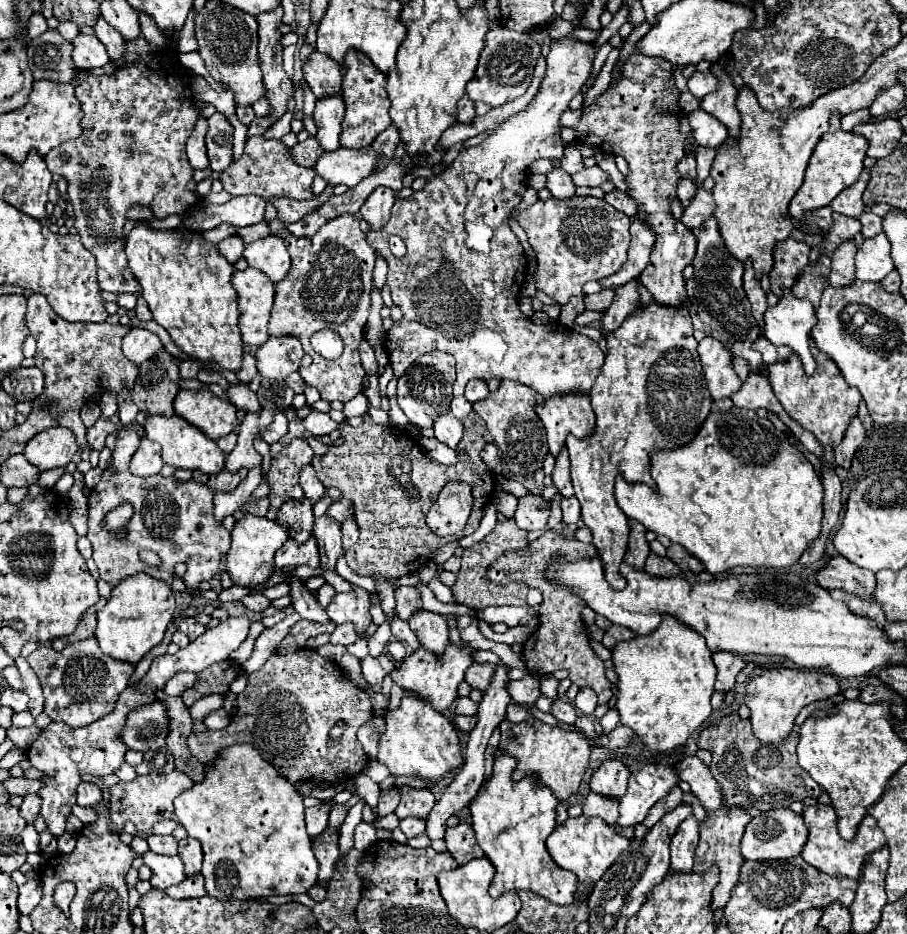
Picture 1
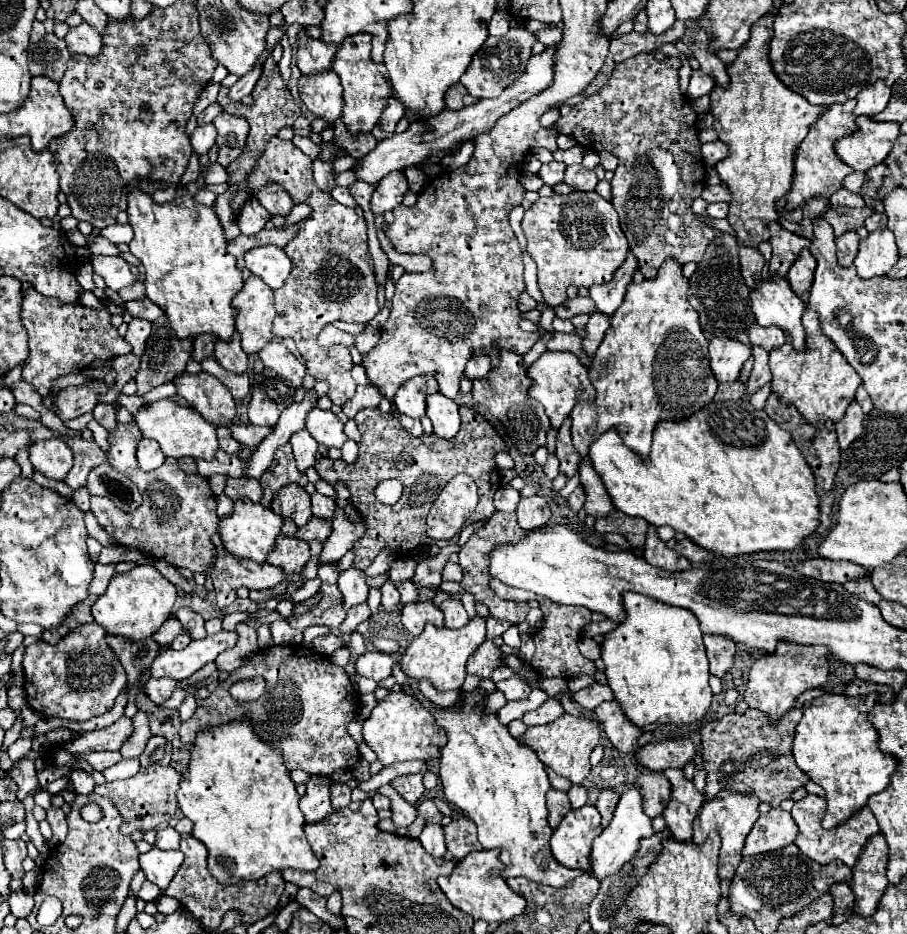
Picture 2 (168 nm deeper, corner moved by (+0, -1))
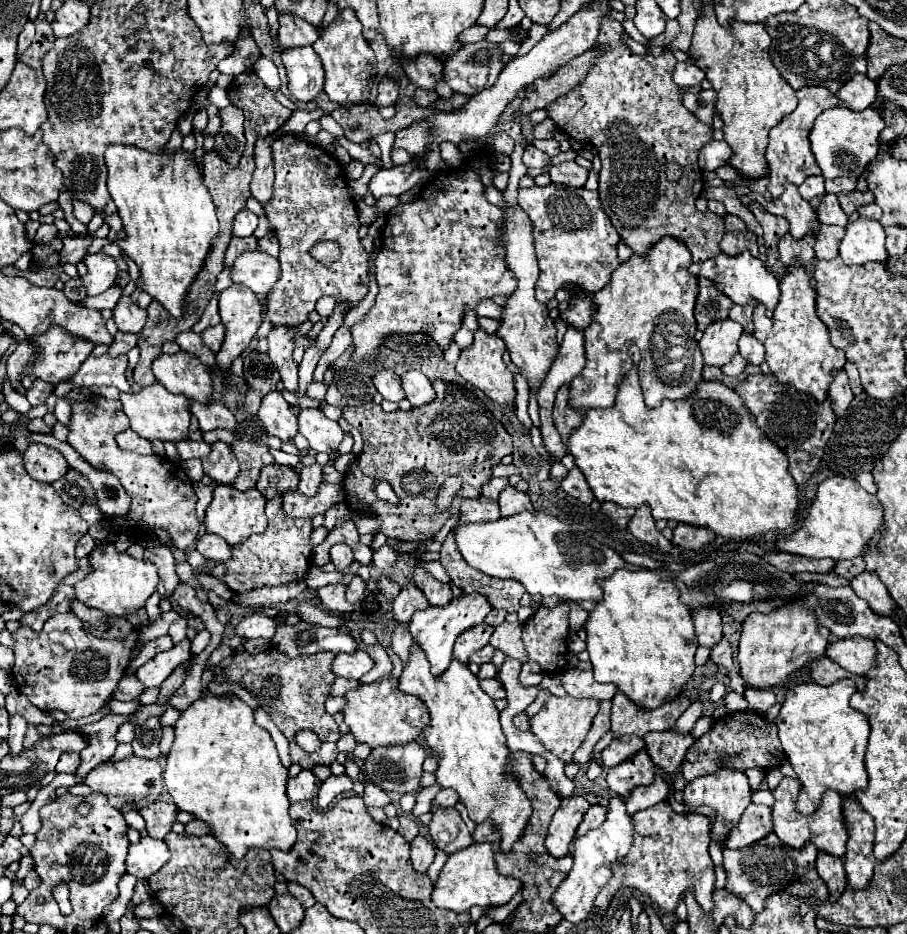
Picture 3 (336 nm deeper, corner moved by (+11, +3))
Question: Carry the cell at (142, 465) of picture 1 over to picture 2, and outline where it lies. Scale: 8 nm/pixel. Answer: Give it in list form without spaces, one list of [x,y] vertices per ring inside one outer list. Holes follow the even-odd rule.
[[[142,438],[138,442],[138,464],[146,472],[164,464],[164,454],[162,454],[162,450],[160,450],[160,446],[158,446],[156,440]]]

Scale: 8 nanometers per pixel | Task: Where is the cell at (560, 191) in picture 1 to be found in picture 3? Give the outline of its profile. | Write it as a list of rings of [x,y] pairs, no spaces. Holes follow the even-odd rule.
[[[527,146],[525,154],[523,154],[523,164],[527,168],[541,168],[541,170],[545,170],[551,164],[551,158],[545,152],[537,150],[535,146]]]

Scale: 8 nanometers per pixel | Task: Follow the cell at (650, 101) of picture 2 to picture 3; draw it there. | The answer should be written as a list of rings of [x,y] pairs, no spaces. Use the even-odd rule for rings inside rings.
[[[613,18],[603,20],[597,44],[605,46],[605,52],[599,56],[585,82],[569,94],[551,102],[547,106],[547,114],[559,130],[569,134],[577,142],[597,146],[603,164],[599,174],[601,204],[611,218],[617,234],[633,250],[633,254],[645,256],[651,246],[663,236],[675,236],[675,240],[683,240],[683,244],[689,248],[693,262],[703,262],[721,252],[719,242],[725,234],[721,216],[713,212],[699,212],[695,208],[695,200],[703,188],[703,172],[697,166],[697,154],[701,144],[707,144],[711,140],[711,126],[699,122],[697,116],[683,106],[679,86],[671,78],[675,56],[671,52],[663,52],[659,56],[637,56],[621,42],[621,32],[621,22]]]

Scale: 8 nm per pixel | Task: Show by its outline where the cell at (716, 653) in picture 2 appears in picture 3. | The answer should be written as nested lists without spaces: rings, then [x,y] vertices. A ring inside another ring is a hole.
[[[699,610],[699,612],[691,612],[691,616],[693,616],[699,646],[713,648],[715,644],[721,642],[723,630],[721,630],[719,612],[715,612],[715,610]]]

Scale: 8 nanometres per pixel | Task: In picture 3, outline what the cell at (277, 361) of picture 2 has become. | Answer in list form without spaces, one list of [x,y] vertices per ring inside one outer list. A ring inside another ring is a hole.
[[[273,328],[267,336],[269,350],[267,356],[271,364],[279,370],[281,382],[289,392],[297,390],[297,364],[293,362],[293,340],[291,340],[291,330],[287,328]]]

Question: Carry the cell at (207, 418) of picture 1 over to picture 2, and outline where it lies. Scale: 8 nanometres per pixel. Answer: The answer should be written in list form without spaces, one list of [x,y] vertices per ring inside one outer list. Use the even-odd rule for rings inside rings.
[[[208,372],[188,374],[174,378],[178,396],[184,396],[186,402],[204,416],[214,426],[230,424],[236,416],[236,404],[226,386],[220,380],[214,380]]]

